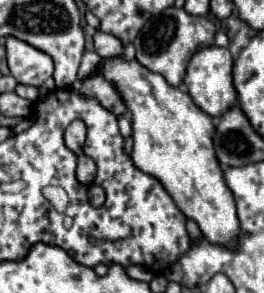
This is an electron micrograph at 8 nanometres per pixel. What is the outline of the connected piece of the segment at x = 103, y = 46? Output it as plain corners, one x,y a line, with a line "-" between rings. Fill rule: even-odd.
96,30
96,34
94,34
94,48
96,48
98,56
102,56
102,58
120,56
124,50
124,46
120,44
120,40
116,36
100,32
100,30

